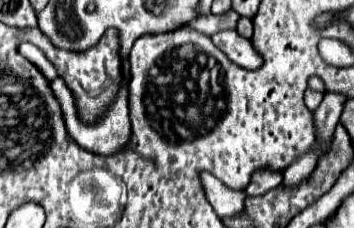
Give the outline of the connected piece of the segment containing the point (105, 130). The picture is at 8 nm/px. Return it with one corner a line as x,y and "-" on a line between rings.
125,83
121,85
121,91
117,93
117,103
113,105
113,109
109,109
103,119
95,125
85,125
77,119
77,107
75,107
75,97
70,91
53,91
61,105
63,111
63,121
65,121
65,129
69,131
69,137
83,147
85,151
97,153
97,155
115,155
119,151
123,151
131,139
131,121
129,121
129,109
127,109
127,87

